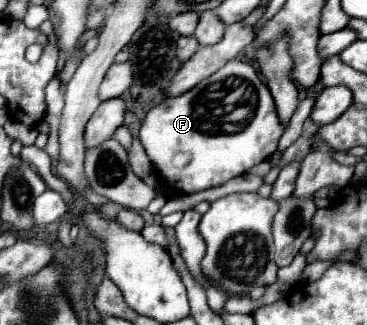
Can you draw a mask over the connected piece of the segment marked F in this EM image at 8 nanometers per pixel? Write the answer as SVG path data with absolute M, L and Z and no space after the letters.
M230 60L190 92L152 106L140 126L140 140L160 180L184 194L220 186L268 160L284 132L268 86L250 62Z

